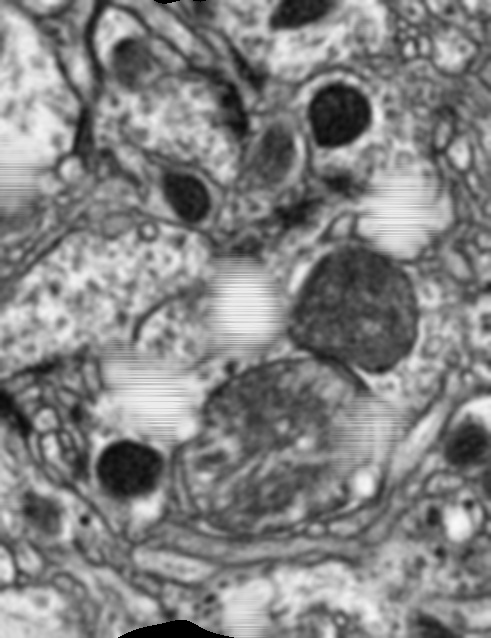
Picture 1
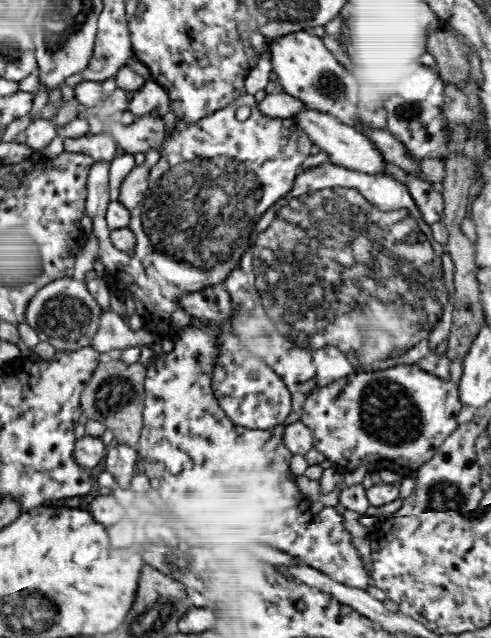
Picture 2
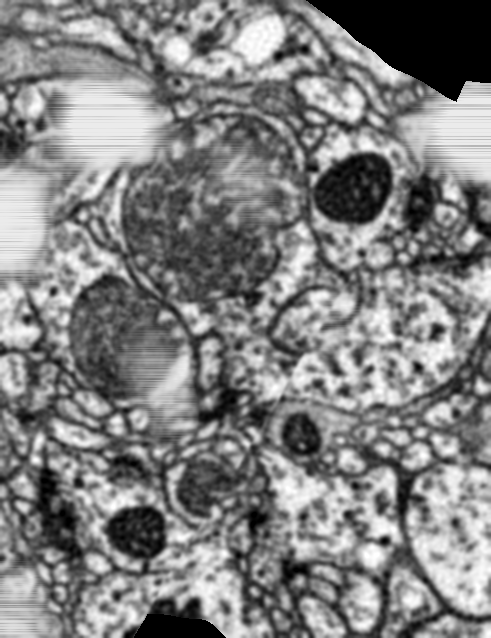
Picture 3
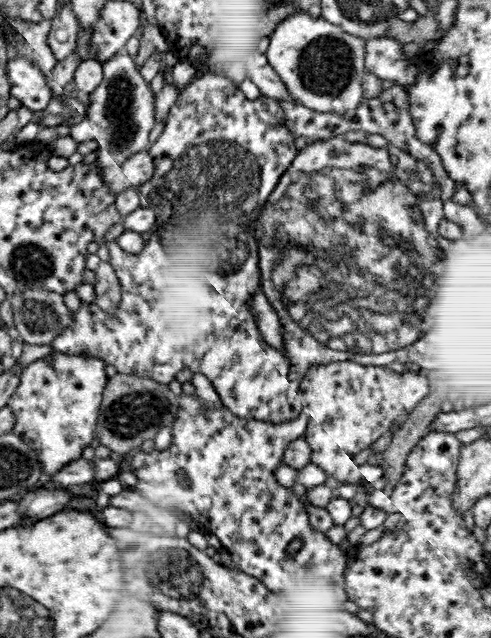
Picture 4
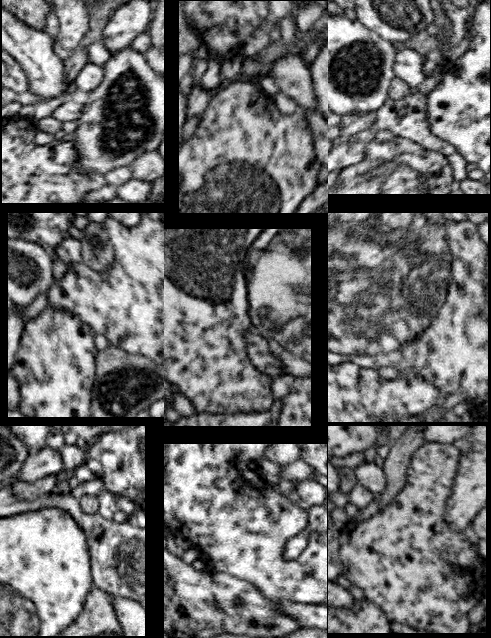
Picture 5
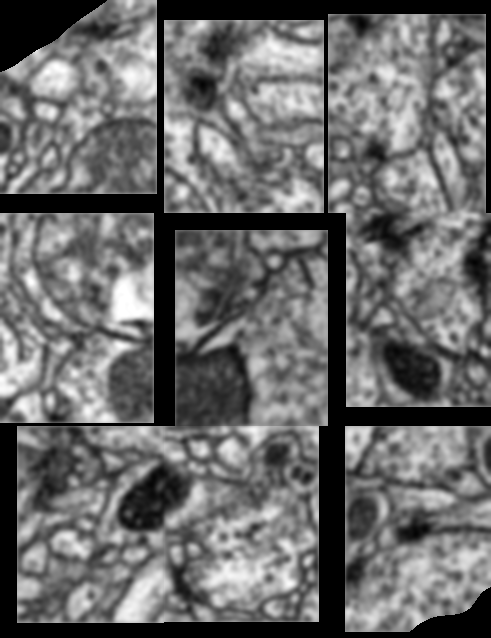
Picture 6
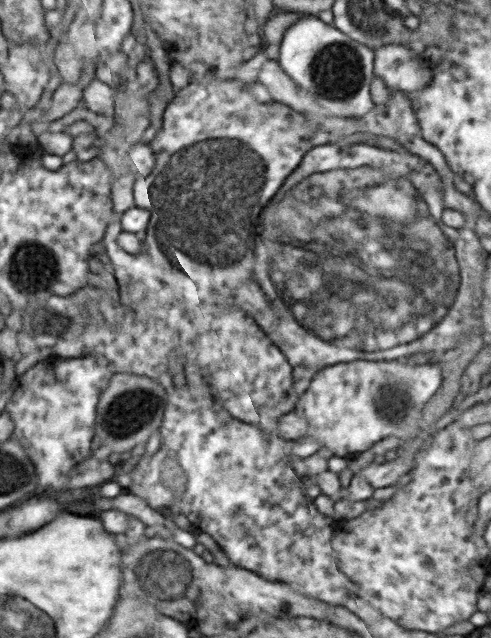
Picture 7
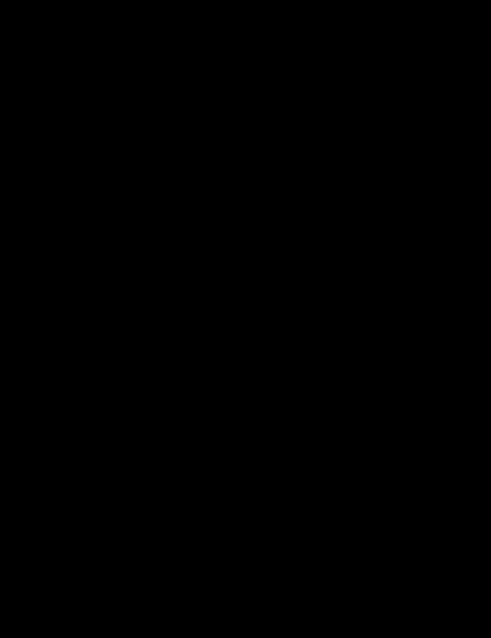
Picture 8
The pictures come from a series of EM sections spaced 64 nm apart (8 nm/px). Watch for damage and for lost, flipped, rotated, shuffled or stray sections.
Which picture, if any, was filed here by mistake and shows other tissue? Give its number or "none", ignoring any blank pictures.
none

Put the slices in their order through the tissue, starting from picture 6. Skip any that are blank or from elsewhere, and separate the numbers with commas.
6, 5, 4, 7, 1, 2, 3

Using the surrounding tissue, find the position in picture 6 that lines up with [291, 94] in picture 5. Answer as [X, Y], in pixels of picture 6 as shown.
[41, 399]

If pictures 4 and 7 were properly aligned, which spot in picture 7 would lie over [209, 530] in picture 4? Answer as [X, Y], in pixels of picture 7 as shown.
[199, 528]

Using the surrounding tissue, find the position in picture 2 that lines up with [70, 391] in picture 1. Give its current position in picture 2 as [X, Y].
[321, 479]

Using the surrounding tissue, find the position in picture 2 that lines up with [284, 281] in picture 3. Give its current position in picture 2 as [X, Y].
[289, 359]

